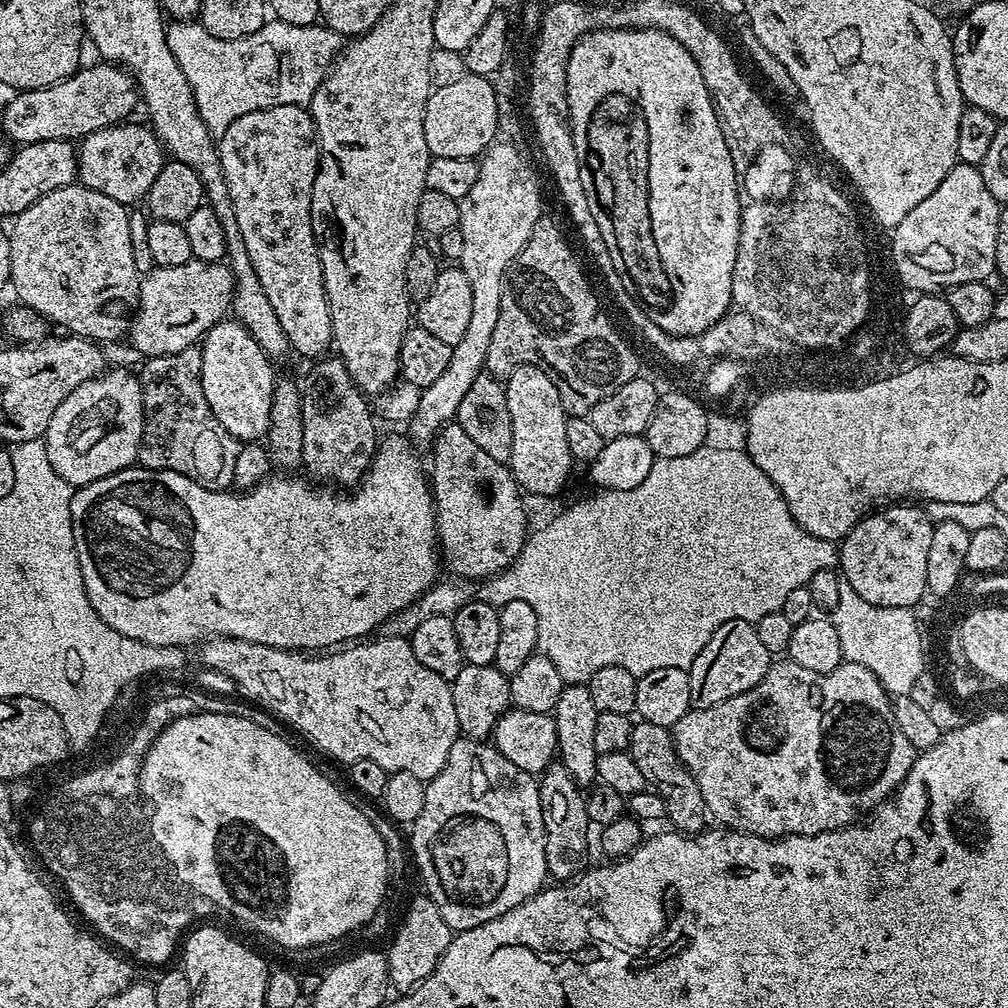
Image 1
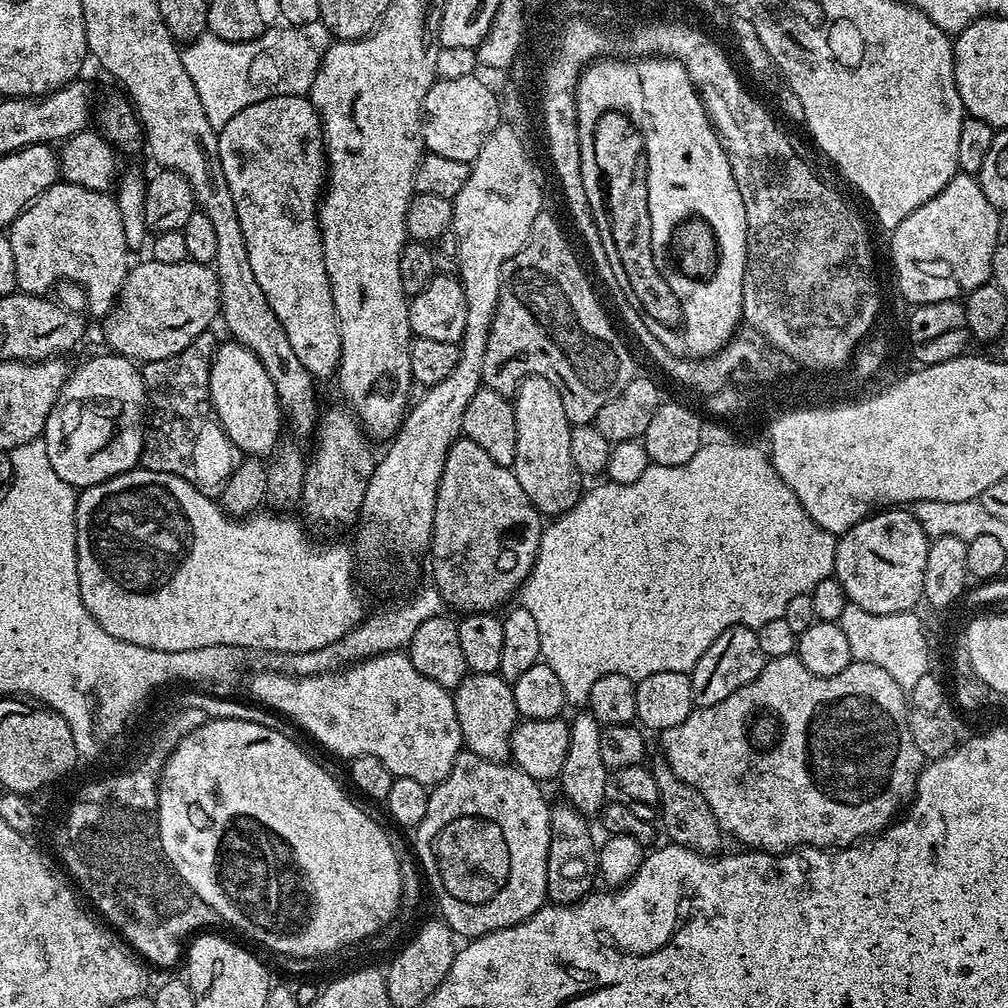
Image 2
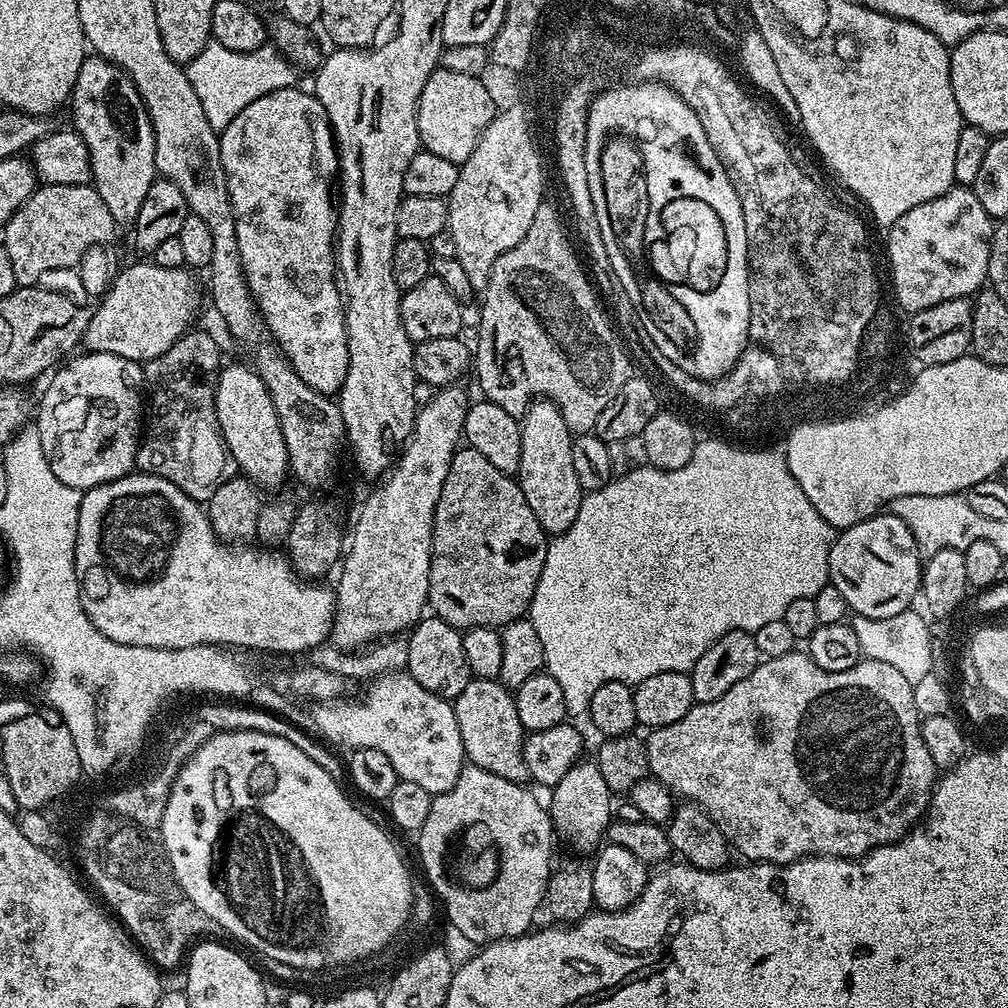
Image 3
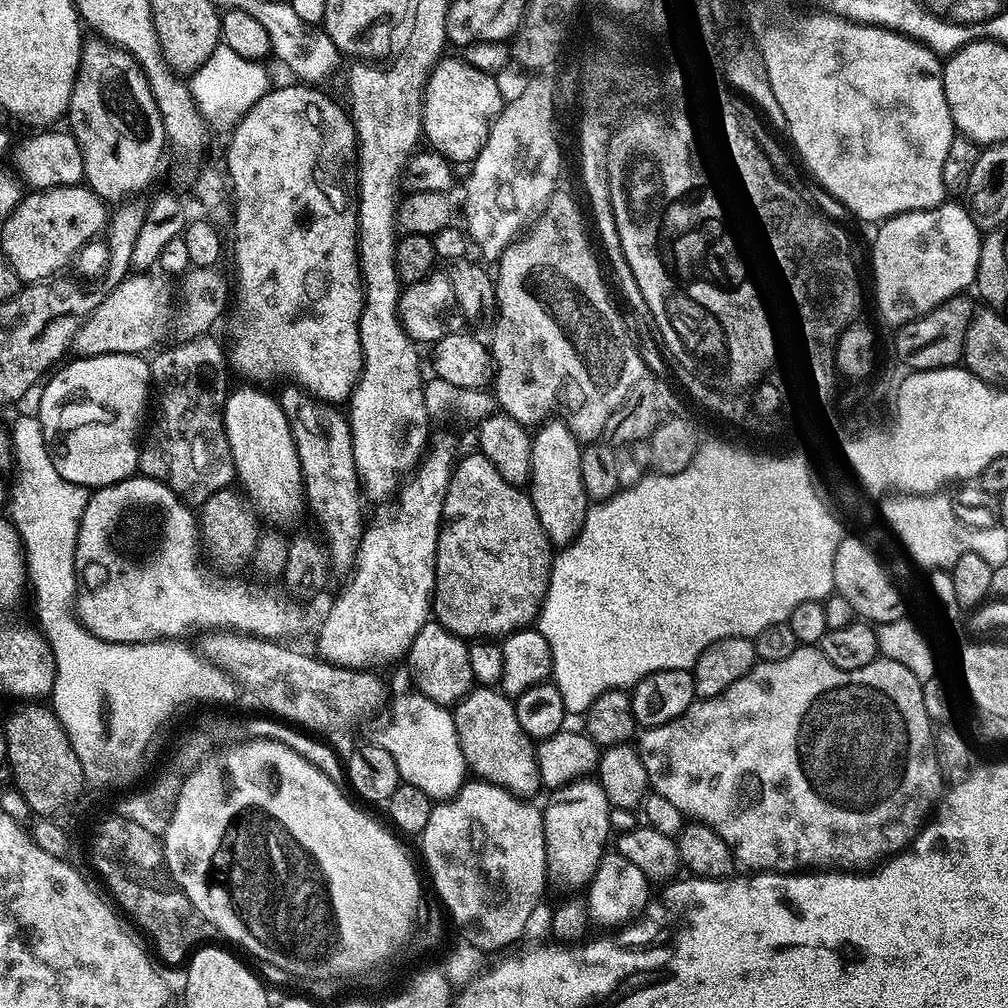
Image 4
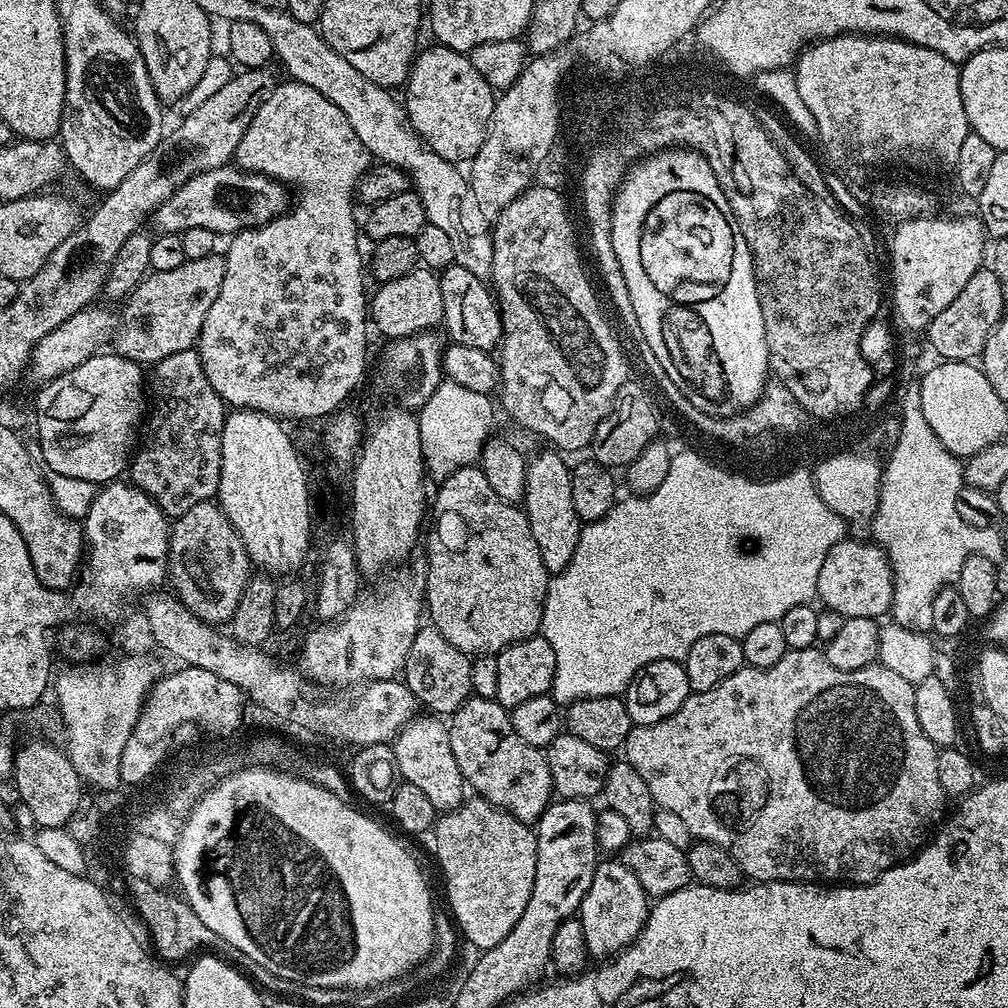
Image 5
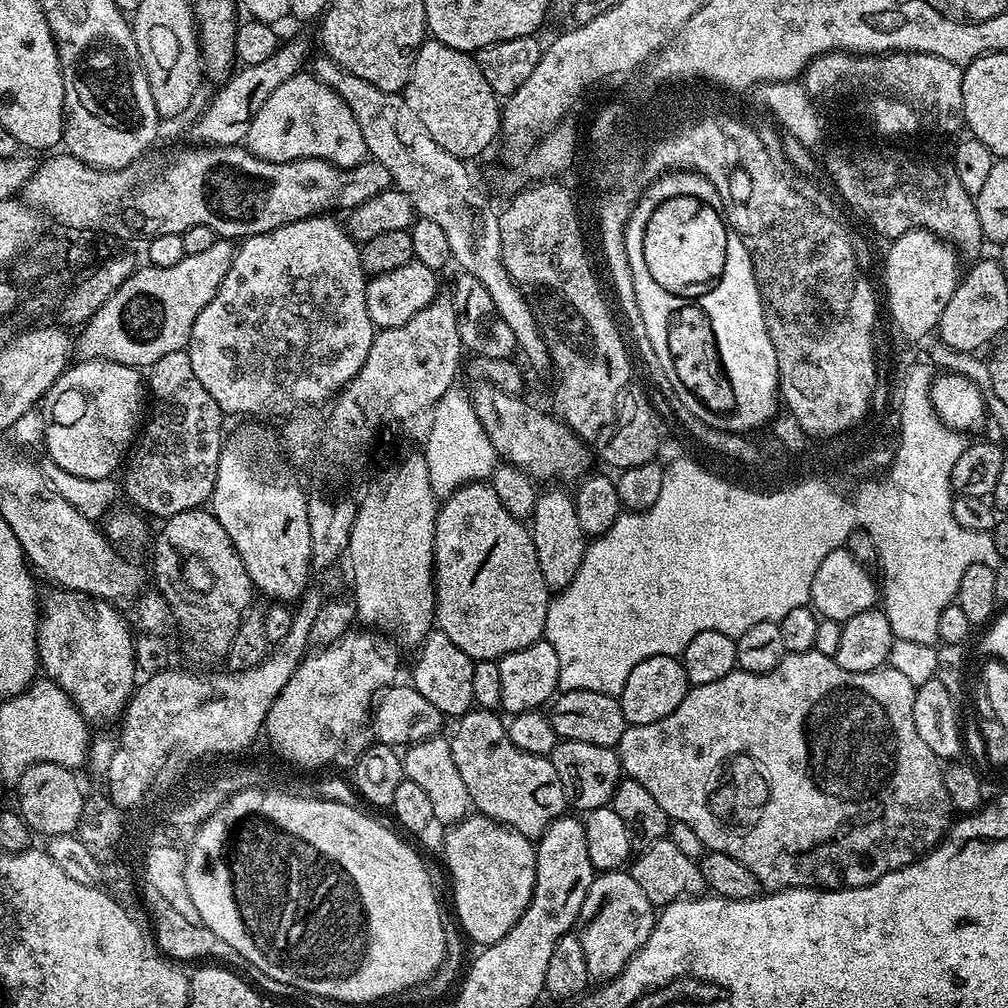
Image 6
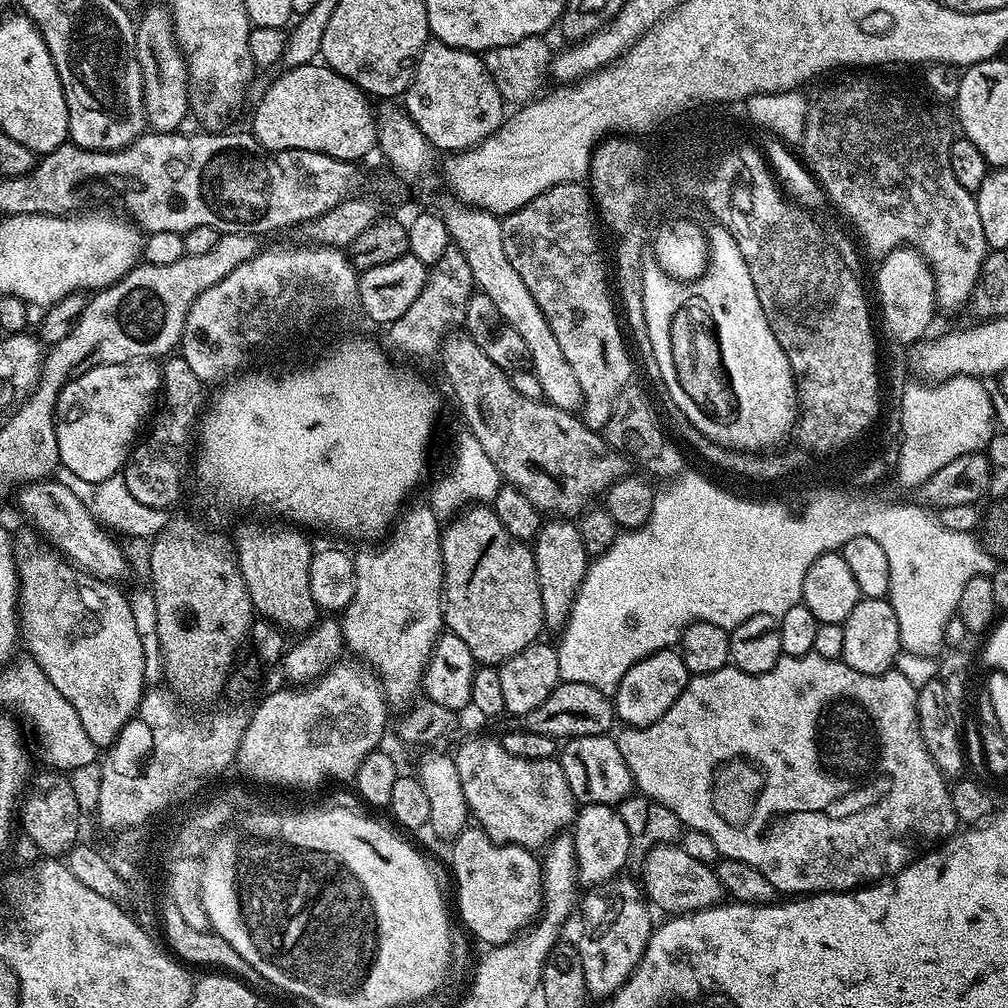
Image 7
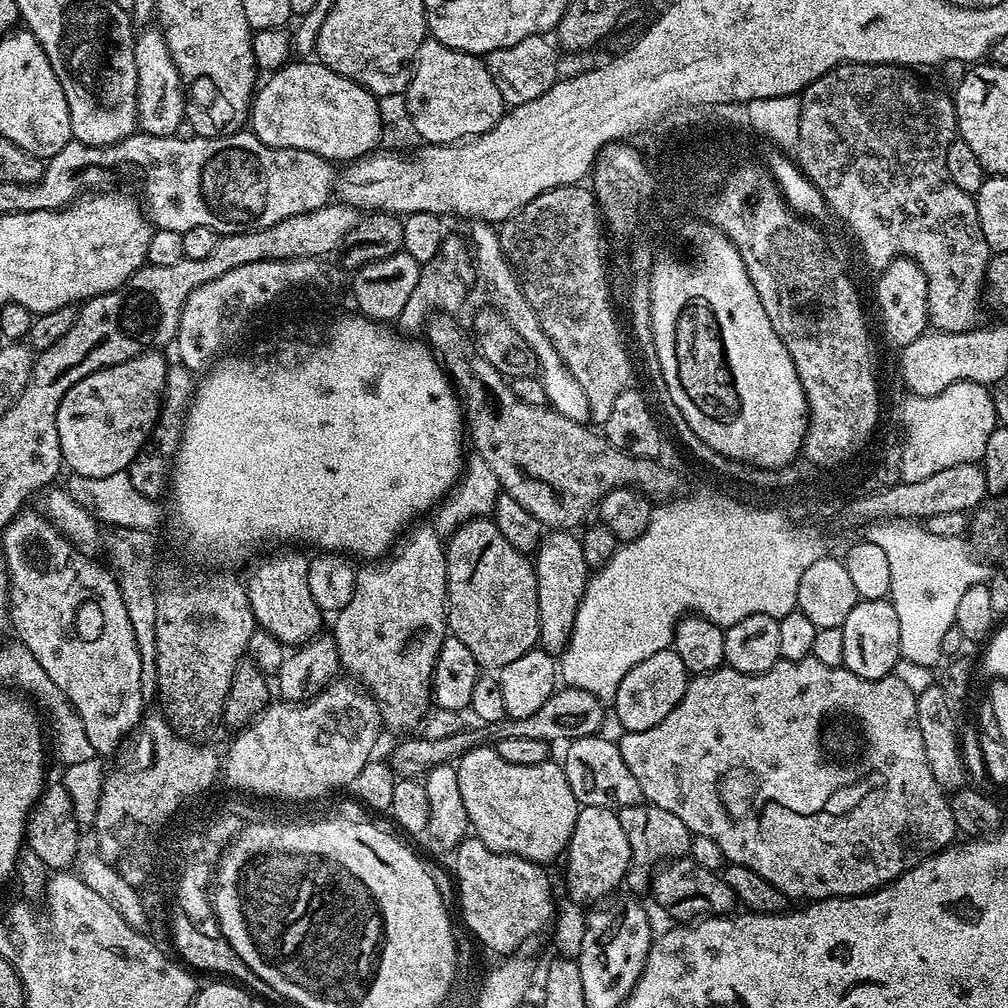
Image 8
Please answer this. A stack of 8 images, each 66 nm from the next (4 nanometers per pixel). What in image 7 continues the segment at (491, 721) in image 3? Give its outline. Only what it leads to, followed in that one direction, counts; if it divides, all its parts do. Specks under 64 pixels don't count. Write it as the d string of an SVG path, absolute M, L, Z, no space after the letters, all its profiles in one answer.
M495 735L472 736L469 740L462 741L460 749L454 752L454 759L471 819L497 844L517 844L529 850L540 850L575 821L578 805L570 790L570 782L566 782L566 774L562 774L559 759L514 758L514 754L509 754L501 746Z

